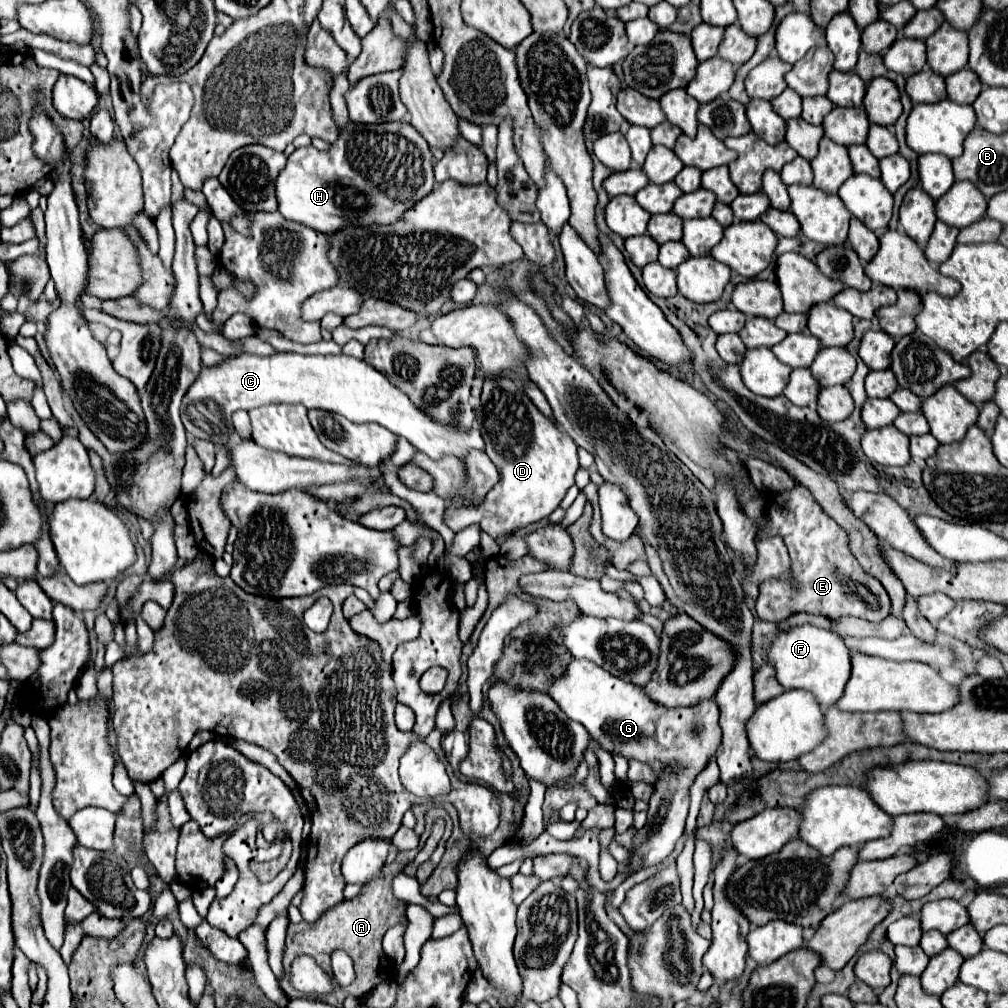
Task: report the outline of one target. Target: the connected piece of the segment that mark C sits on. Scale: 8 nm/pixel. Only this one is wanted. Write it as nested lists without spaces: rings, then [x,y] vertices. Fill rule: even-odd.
[[[242,353],[230,357],[214,367],[204,367],[198,379],[188,387],[182,399],[182,423],[188,433],[198,439],[208,439],[216,445],[224,445],[232,435],[232,413],[238,409],[250,411],[254,407],[270,403],[302,403],[308,409],[324,409],[330,413],[344,415],[354,423],[378,423],[390,429],[394,435],[408,439],[418,451],[432,459],[442,455],[462,457],[468,449],[484,449],[484,439],[478,429],[462,431],[456,427],[440,425],[430,415],[422,413],[414,403],[398,391],[380,371],[368,363],[348,357],[348,355],[300,355],[300,353],[274,353],[270,357],[260,357],[252,353]],[[212,401],[220,413],[220,419],[212,425],[212,433],[204,431],[190,419],[190,405]]]

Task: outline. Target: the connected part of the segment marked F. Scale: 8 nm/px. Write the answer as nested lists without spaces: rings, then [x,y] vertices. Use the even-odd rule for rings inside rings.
[[[810,623],[792,627],[788,631],[780,631],[770,647],[768,647],[768,661],[776,669],[776,679],[786,689],[806,689],[816,695],[820,705],[830,707],[838,701],[844,691],[844,685],[850,677],[850,651],[846,649],[844,641],[820,627]]]

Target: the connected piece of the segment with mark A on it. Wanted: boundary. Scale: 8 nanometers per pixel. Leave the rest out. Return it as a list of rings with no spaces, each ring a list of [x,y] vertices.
[[[400,851],[396,861],[392,865],[384,865],[382,867],[382,875],[378,879],[372,879],[370,883],[366,883],[362,887],[362,893],[356,899],[350,901],[342,901],[336,907],[332,907],[330,911],[326,911],[318,921],[314,923],[290,923],[288,925],[288,935],[286,935],[286,949],[284,949],[284,969],[290,969],[290,963],[296,955],[306,953],[310,957],[316,959],[316,963],[330,973],[330,953],[336,949],[344,949],[352,961],[354,961],[354,971],[356,971],[356,979],[350,985],[350,995],[354,997],[364,997],[366,993],[370,993],[378,983],[380,977],[384,979],[384,951],[382,951],[382,937],[386,933],[388,927],[396,925],[398,921],[406,921],[404,919],[404,903],[398,903],[392,895],[390,889],[390,881],[396,873],[400,873],[404,869],[406,863],[410,863],[416,857],[416,851]]]

